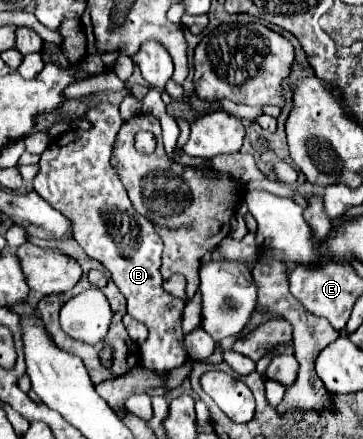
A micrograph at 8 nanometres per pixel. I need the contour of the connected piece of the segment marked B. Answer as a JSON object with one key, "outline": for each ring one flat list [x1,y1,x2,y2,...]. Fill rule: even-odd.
{"outline":[[108,102,96,104,86,116,92,120,94,128,66,132,54,140,40,158,40,170,34,176,32,186,44,200,72,220,74,240,88,256,104,264,114,284,128,300,128,314,148,328,148,338,140,346,142,364,156,372,166,372,188,358,182,340,184,300,162,288,162,240,150,220,132,208,132,202,110,164,112,146,122,126,118,108],[126,244,134,246,128,248]]}

